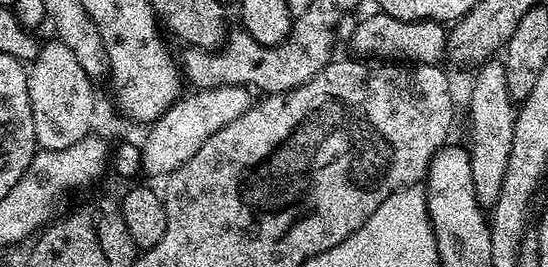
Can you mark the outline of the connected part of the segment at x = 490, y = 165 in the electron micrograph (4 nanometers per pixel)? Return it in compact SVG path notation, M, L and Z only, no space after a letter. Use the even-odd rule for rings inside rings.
M490 60L478 67L471 96L469 114L471 116L471 178L475 185L476 199L483 208L492 208L498 202L502 192L503 178L507 172L510 159L514 124L517 119L515 104L507 92L505 65L499 60Z

